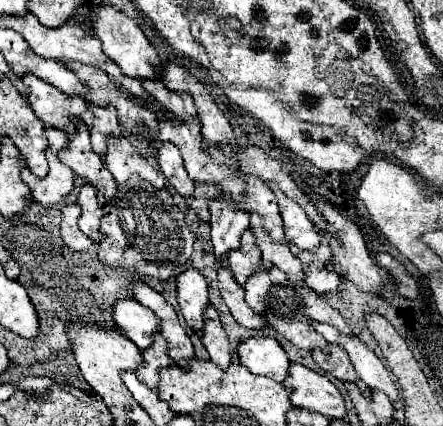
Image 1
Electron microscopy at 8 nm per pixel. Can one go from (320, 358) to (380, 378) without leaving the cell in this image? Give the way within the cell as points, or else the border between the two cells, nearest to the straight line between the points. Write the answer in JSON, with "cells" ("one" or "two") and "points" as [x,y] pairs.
{"cells":"two","points":[[330,344],[341,346],[348,353],[356,372],[366,383],[366,386],[369,386],[371,389]]}

